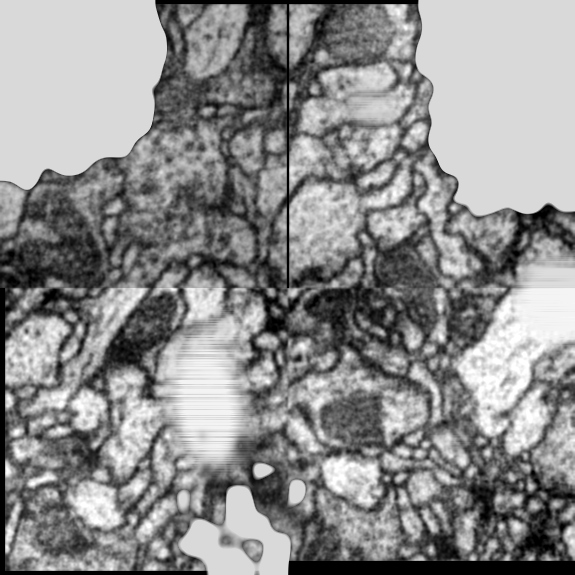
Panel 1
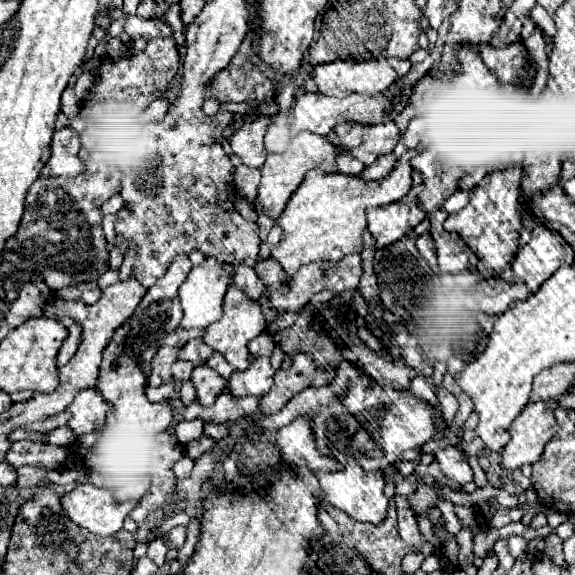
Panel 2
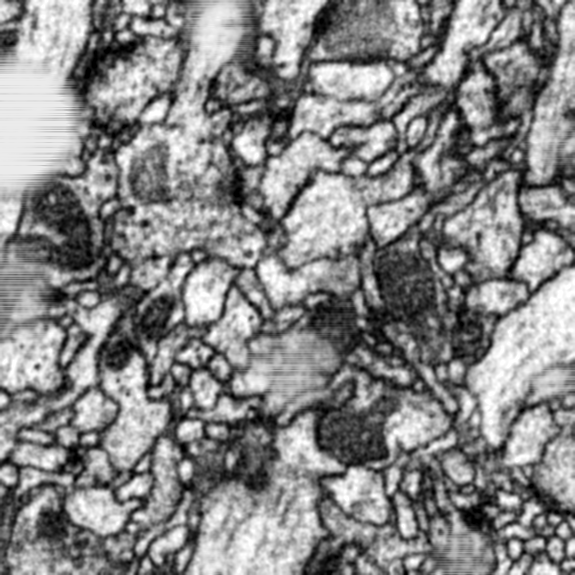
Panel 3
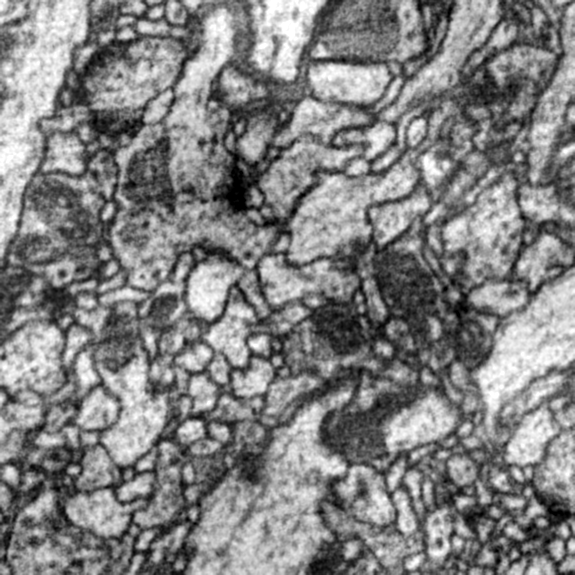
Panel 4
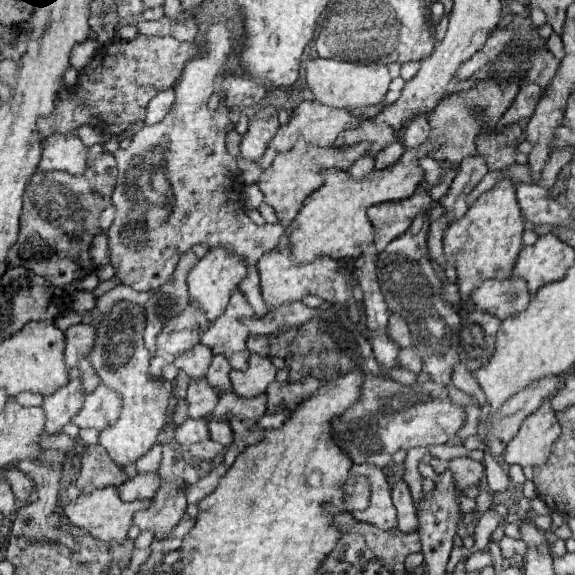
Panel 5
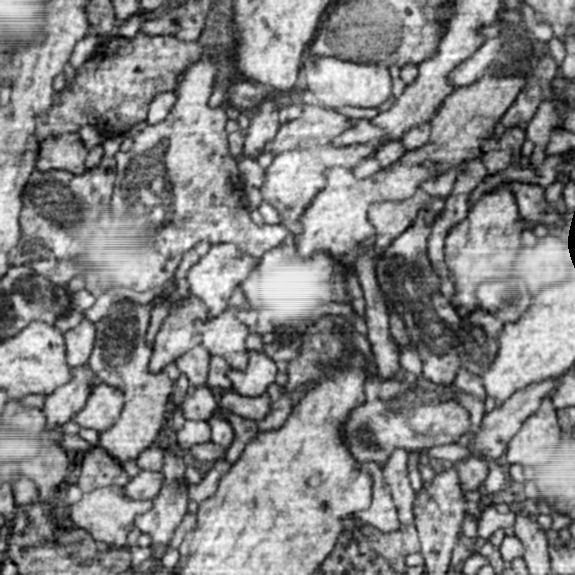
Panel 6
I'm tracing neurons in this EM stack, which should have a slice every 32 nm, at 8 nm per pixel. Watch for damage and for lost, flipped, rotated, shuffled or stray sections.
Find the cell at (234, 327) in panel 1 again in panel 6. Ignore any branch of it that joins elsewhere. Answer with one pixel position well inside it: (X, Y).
(224, 336)

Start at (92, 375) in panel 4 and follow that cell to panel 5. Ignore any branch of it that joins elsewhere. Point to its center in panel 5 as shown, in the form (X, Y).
(89, 377)

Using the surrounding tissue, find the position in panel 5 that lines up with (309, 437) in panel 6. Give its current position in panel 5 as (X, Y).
(309, 437)

